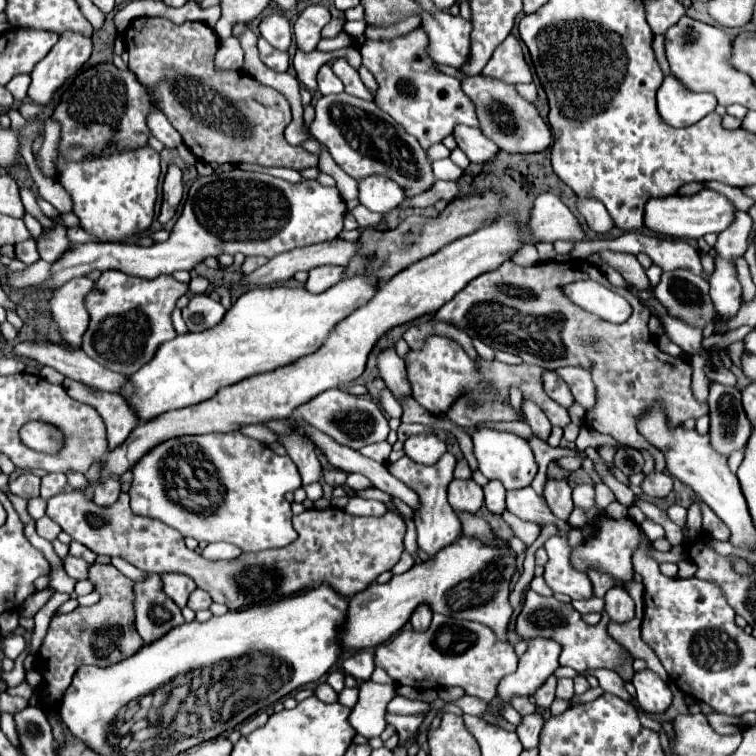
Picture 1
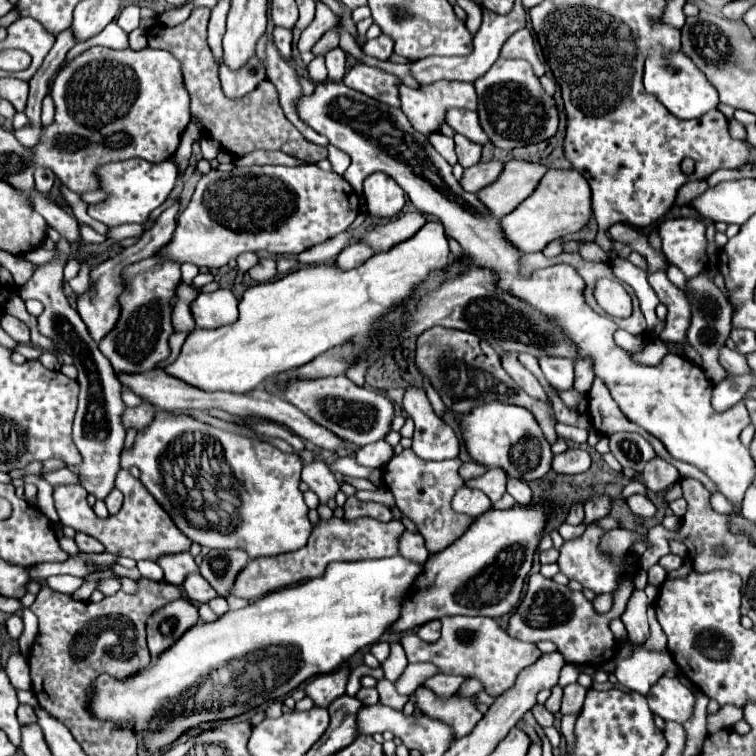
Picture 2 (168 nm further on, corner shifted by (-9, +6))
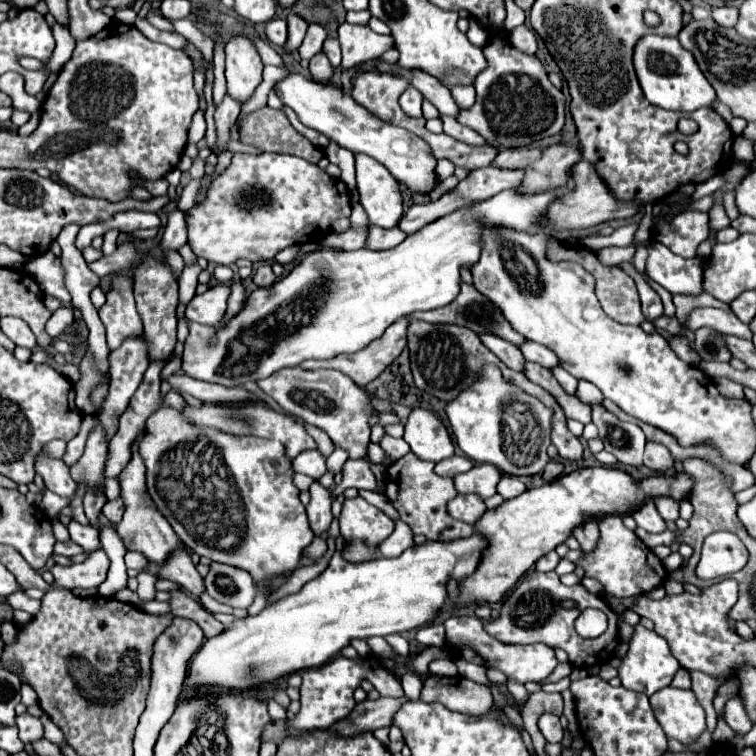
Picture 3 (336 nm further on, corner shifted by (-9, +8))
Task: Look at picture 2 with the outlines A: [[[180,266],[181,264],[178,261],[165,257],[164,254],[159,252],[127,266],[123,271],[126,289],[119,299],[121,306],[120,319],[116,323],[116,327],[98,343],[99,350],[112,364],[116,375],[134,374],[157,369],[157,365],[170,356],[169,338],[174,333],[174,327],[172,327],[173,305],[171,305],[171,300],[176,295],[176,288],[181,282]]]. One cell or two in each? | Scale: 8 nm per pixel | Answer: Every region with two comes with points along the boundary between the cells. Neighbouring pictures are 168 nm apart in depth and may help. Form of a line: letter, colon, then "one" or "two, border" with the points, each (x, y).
A: one

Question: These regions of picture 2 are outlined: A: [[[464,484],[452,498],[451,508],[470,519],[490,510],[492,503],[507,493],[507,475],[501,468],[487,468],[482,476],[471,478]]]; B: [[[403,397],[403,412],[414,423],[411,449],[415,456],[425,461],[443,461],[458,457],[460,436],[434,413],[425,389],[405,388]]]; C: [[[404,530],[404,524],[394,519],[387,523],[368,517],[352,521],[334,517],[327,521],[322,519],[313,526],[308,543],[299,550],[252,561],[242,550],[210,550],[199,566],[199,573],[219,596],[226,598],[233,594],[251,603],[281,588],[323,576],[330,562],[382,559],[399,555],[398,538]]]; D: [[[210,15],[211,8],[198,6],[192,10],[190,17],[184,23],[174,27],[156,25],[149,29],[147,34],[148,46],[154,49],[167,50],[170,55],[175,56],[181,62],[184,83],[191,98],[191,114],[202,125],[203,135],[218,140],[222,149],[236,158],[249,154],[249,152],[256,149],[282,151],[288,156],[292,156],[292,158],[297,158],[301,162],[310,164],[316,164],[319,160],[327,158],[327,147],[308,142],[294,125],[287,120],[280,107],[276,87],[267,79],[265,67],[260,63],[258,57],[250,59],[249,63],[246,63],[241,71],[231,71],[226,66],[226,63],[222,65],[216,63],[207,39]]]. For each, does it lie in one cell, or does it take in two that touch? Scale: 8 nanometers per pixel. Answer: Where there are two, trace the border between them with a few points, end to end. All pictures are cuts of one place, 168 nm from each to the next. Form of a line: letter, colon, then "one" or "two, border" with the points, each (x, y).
A: two, border (465, 486), (480, 490), (492, 502)
B: one
C: two, border (248, 560), (235, 577), (231, 589), (233, 593)
D: two, border (219, 65), (218, 78), (220, 87), (230, 98), (242, 97), (266, 79)

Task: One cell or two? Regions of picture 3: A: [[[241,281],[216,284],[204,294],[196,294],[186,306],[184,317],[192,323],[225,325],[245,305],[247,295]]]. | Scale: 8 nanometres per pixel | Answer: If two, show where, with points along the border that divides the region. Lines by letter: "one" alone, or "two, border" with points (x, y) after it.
A: two, border (230, 284), (225, 316), (219, 324)

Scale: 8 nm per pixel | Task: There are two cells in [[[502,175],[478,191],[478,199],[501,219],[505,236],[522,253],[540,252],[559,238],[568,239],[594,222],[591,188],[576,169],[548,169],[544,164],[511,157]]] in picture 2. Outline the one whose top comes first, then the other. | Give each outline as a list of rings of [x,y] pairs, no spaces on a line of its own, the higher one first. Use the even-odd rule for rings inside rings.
[[[514,157],[511,159],[510,162],[505,160],[505,168],[498,180],[477,193],[478,199],[499,219],[528,199],[549,170],[544,164]]]
[[[554,169],[546,171],[541,183],[538,184],[533,194],[528,199],[521,202],[520,205],[510,214],[501,219],[502,229],[505,231],[505,236],[515,248],[521,249],[522,253],[540,252],[547,244],[559,238],[568,239],[576,235],[574,232],[580,232],[582,228],[588,226],[588,222],[594,222],[593,219],[593,204],[591,199],[591,188],[582,176],[582,173],[576,169]]]

